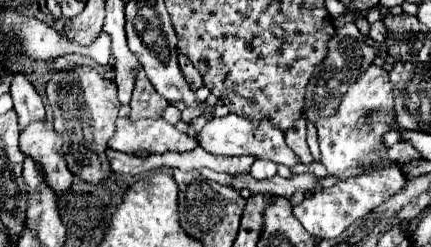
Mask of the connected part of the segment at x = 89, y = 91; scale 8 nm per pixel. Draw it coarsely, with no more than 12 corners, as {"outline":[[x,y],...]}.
{"outline":[[90,66],[46,84],[68,168],[86,182],[110,174],[106,142],[116,82]]}

